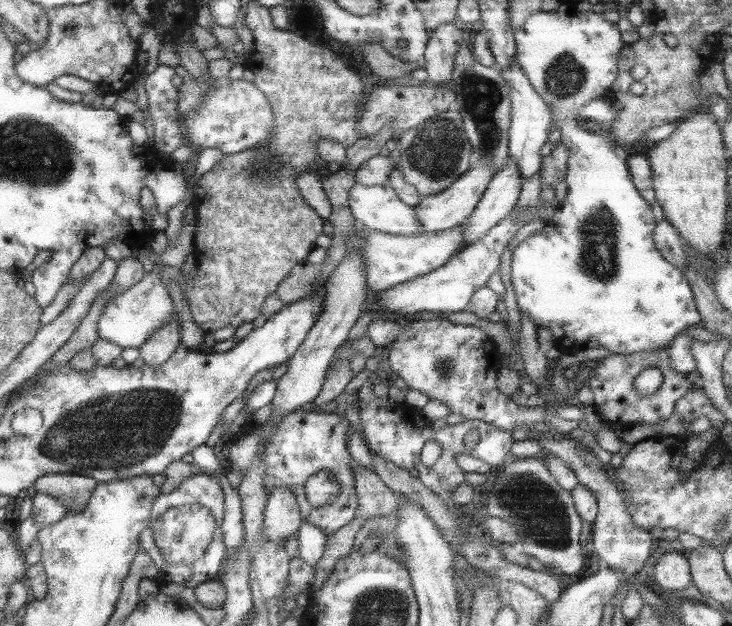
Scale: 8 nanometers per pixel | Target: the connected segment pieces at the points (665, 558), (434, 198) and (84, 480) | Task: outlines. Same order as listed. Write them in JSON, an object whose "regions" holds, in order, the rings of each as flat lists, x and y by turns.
{"regions":[[[668,549,654,566,654,582,668,592,682,592,692,582,691,570,685,552]],[[477,161,471,168,456,180,448,189,436,195,424,196,414,207,414,215,423,234,437,234,462,226,476,208,484,195,494,174,493,169,484,161]],[[56,473,40,478,35,486,37,492,58,497,68,507,68,513,78,514,90,505,100,482,92,476]]]}

